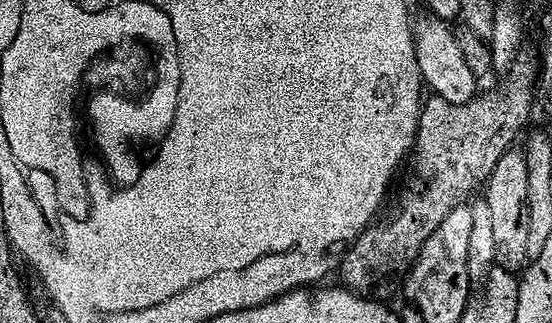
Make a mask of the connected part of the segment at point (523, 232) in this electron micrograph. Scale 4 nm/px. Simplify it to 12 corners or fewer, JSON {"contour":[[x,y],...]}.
{"contour":[[522,149],[493,164],[485,201],[495,265],[529,262],[529,212]]}

